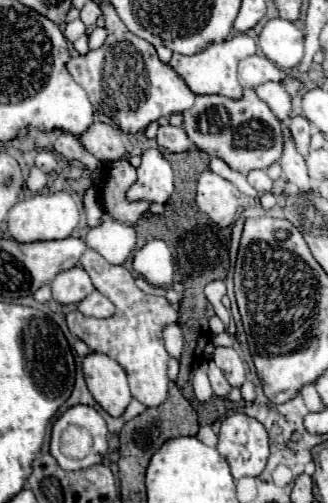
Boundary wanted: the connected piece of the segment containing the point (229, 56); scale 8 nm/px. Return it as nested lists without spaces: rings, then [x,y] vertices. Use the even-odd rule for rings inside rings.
[[[237,34],[231,40],[213,44],[207,50],[193,56],[173,54],[169,66],[179,74],[179,78],[183,78],[183,82],[191,88],[193,94],[219,94],[227,98],[239,98],[243,88],[239,86],[239,80],[237,80],[237,66],[243,58],[255,54],[255,50],[257,50],[255,40],[249,34]]]

